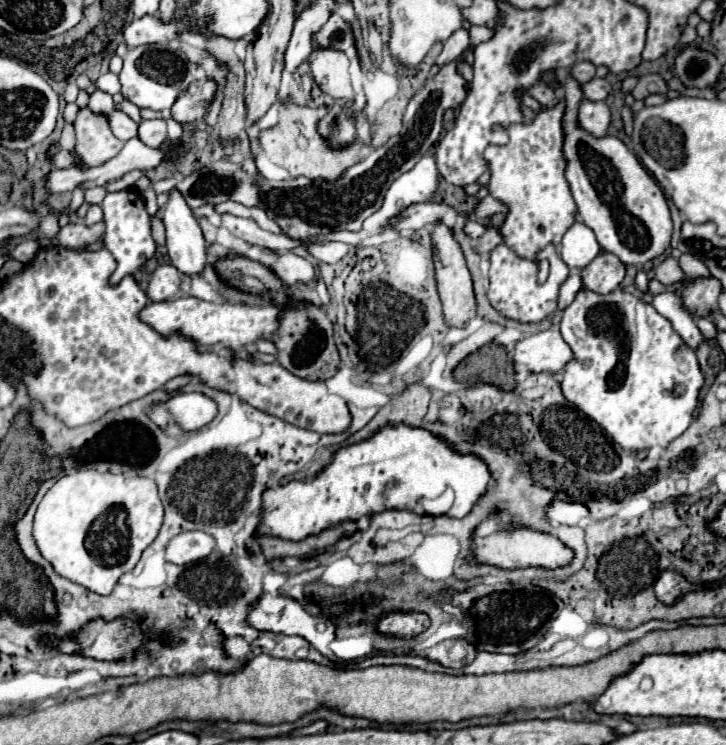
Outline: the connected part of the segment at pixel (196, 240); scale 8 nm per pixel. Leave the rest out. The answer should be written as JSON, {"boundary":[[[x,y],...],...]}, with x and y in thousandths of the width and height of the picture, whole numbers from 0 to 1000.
{"boundary":[[[244,252],[233,258],[230,274],[222,279],[222,295],[230,306],[230,336],[236,354],[252,368],[277,368],[285,354],[282,319],[266,282]]]}

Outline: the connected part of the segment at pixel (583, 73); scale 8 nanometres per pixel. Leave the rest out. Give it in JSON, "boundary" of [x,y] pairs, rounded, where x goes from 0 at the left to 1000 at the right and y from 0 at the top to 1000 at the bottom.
{"boundary":[[[795,83],[787,89],[787,102],[795,110],[809,110],[809,107],[820,105],[820,89],[814,83]]]}

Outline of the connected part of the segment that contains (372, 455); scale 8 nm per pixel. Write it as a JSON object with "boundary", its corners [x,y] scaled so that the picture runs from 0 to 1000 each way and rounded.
{"boundary":[[[530,569],[511,588],[497,591],[483,599],[472,599],[461,607],[453,626],[448,626],[431,644],[401,644],[382,655],[368,655],[362,660],[362,682],[357,690],[357,706],[371,706],[373,719],[393,725],[420,725],[423,719],[434,719],[461,703],[475,698],[494,698],[497,693],[522,690],[530,685],[566,685],[577,687],[574,668],[599,668],[613,655],[624,655],[627,677],[621,682],[621,695],[640,695],[660,668],[674,660],[676,634],[665,615],[657,609],[632,609],[613,588],[596,583],[594,577],[563,572],[563,569]]]}

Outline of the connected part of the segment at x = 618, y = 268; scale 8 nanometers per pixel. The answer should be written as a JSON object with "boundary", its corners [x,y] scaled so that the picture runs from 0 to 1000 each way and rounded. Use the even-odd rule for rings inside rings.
{"boundary":[[[839,338],[825,341],[811,357],[800,362],[803,384],[822,395],[839,395],[853,387],[864,365],[864,357]]]}

